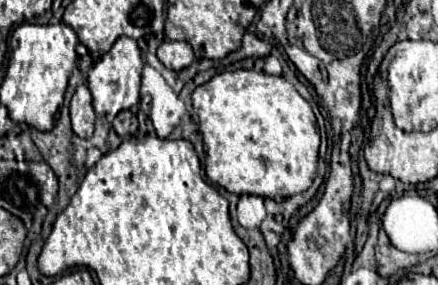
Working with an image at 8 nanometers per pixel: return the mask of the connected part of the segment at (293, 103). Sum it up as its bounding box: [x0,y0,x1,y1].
[193,70,319,198]

